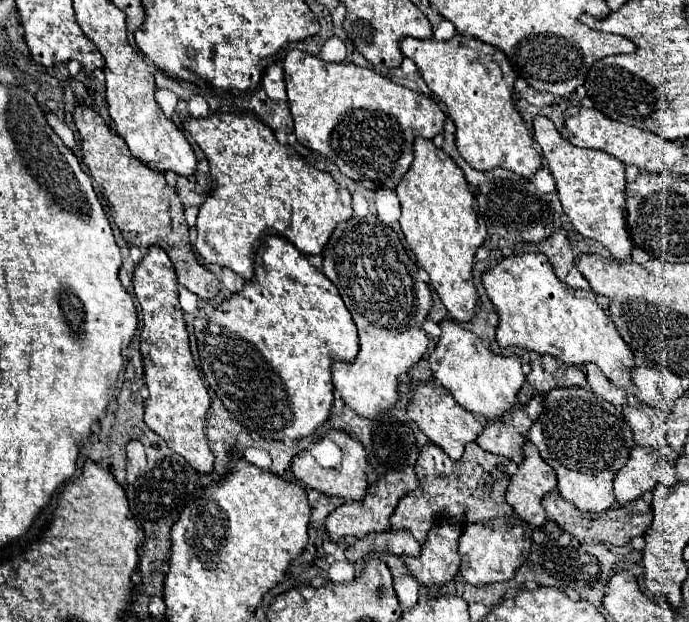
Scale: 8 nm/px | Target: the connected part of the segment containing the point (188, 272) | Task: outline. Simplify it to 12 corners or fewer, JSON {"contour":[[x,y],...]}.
{"contour":[[76,107],[92,179],[124,241],[162,247],[200,299],[220,283],[198,263],[184,205],[92,109]]}

